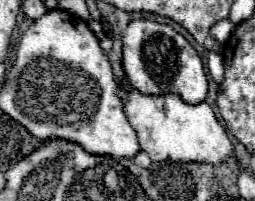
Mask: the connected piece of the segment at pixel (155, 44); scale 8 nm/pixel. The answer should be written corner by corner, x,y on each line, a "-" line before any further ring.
132,20
122,36
122,44
124,44
124,72
126,78
130,82
132,88
136,88
140,94
144,96
162,96
164,92
172,92
174,96
180,96
186,104
200,104
206,100
208,96
208,76
204,72
202,60
198,56
198,52
192,48
192,44
178,34
176,30
172,30
168,24
158,24
152,20

